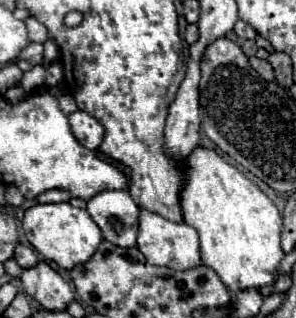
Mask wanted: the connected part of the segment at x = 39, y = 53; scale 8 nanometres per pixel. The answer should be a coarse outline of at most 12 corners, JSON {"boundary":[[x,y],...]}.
{"boundary":[[29,43],[21,51],[19,59],[33,65],[43,59],[43,45]]}

